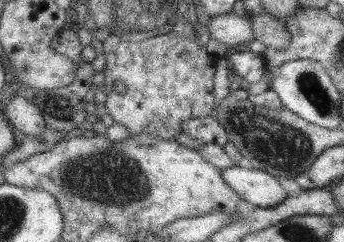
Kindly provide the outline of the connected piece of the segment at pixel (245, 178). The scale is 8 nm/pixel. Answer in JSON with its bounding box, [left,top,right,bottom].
[221,163,287,207]

